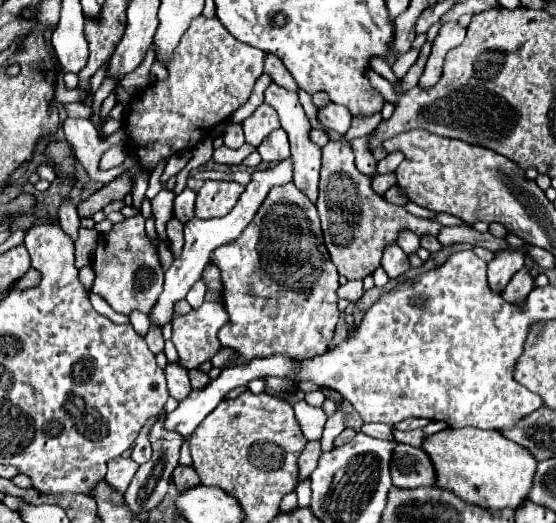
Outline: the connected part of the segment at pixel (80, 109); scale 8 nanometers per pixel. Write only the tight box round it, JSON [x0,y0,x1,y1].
[64,102,92,118]

